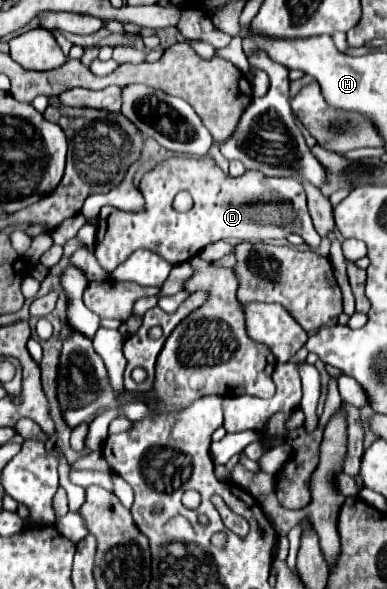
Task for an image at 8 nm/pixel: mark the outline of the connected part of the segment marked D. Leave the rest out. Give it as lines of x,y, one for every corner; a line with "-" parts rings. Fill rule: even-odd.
171,158
161,164
157,164
153,170
149,170
141,184
139,190
145,198
145,210
137,214
129,214
117,208
101,208
99,220
97,220
97,240
95,240
95,254
97,260
105,266
105,270
113,272
129,254
137,248
151,248
157,250
163,258
169,258
169,262
185,262
197,256
207,244
225,240
225,238
235,238
235,240
271,240
271,238
287,238
287,234
299,234
305,244
311,246
311,250
319,248
319,234
313,228
307,202
305,202
305,190
301,184
293,182
291,178
265,178
263,174
257,172
245,172
239,178
225,176
215,164
209,162
209,158
-
187,190
193,196
193,208
189,212
177,212
173,210
173,198
177,192

